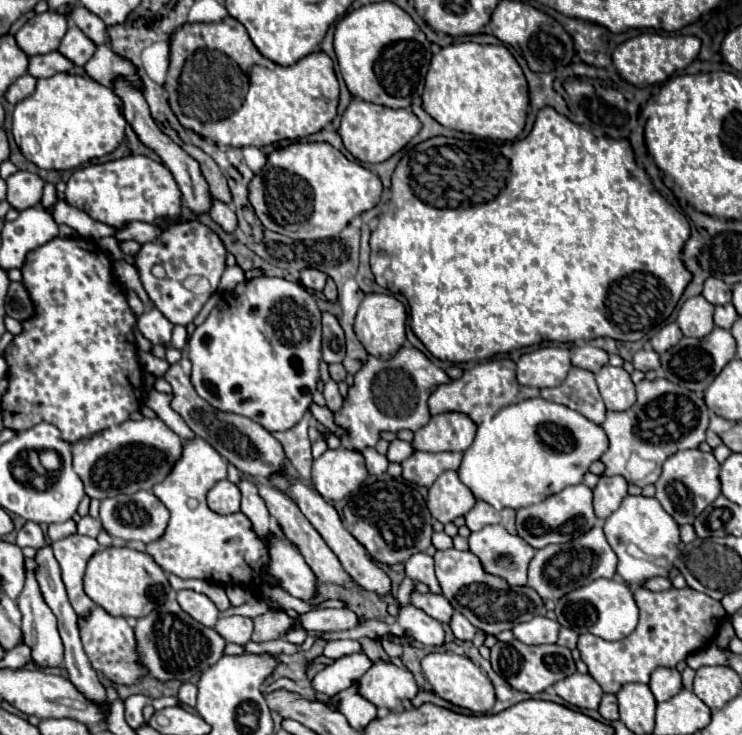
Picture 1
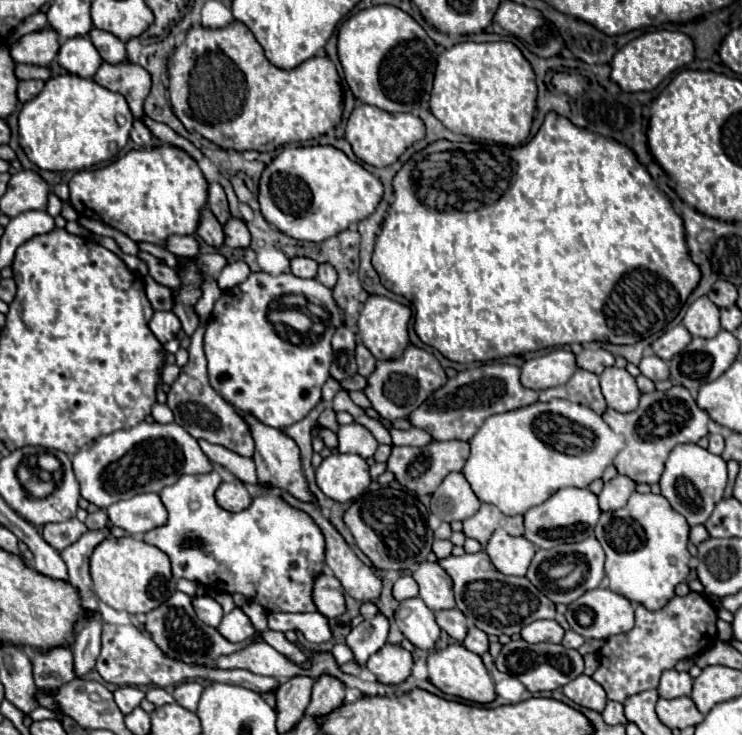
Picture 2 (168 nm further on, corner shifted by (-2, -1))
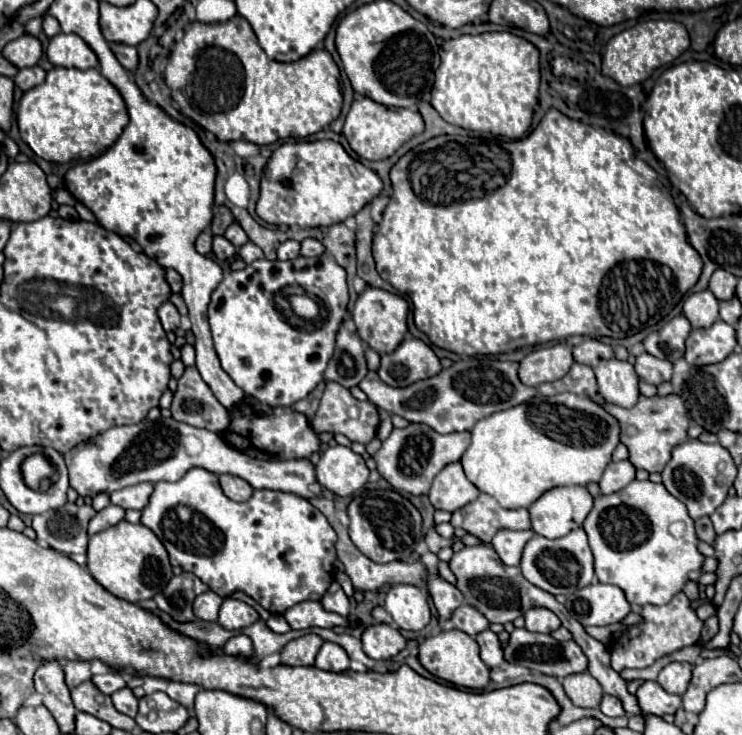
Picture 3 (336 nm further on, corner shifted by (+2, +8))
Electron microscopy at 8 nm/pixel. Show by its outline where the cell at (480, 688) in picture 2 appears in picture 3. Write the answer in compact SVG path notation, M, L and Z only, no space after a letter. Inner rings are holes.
M441 631L433 637L427 637L419 645L419 661L421 665L431 673L437 675L439 679L453 683L457 687L467 687L467 689L485 689L489 685L489 667L481 661L479 657L479 645L473 637L465 635L463 631Z

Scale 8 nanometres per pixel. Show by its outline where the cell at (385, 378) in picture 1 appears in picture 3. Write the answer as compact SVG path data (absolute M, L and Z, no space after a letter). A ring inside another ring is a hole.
M407 337L393 353L383 355L377 369L381 381L389 387L409 387L439 371L441 363L433 349L415 337Z

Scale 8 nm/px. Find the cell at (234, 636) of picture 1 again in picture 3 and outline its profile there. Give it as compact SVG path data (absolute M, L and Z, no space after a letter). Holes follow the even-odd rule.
M225 597L225 599L223 599L223 605L221 605L221 609L219 609L217 623L219 623L223 629L239 631L239 629L243 629L243 627L253 625L257 619L259 619L259 613L257 613L251 605L247 605L245 601L237 601L237 599Z

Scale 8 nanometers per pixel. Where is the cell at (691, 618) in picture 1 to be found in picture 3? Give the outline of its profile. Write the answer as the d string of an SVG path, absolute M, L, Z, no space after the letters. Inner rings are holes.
M677 593L667 605L643 605L641 607L641 623L635 623L623 631L619 639L609 645L611 651L611 667L615 671L623 669L645 669L653 665L659 657L675 653L683 647L697 645L701 637L703 621L697 617L691 607L691 599L685 593Z

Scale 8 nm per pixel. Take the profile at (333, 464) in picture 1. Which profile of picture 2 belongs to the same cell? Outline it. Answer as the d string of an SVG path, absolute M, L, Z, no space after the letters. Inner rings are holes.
M331 454L317 468L317 486L335 502L351 502L371 484L369 464L357 454Z

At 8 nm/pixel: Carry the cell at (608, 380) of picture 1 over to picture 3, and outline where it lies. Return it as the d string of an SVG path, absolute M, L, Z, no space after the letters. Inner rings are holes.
M603 359L595 367L599 395L619 407L633 407L639 397L637 373L631 363L619 359Z

